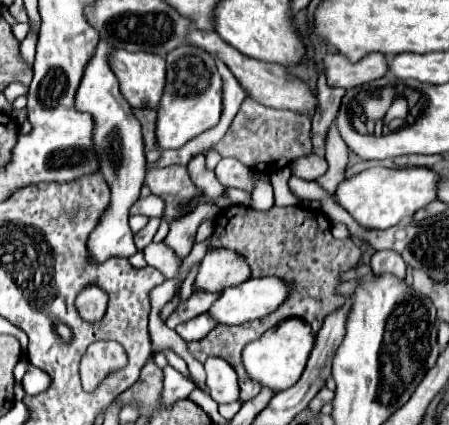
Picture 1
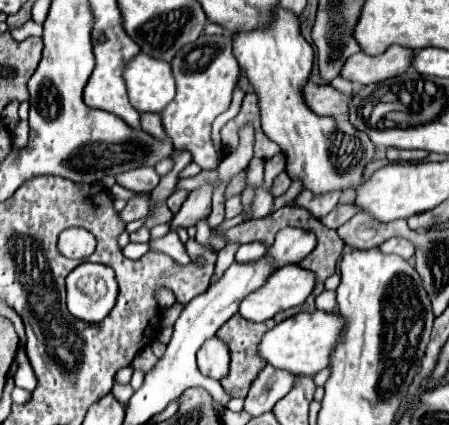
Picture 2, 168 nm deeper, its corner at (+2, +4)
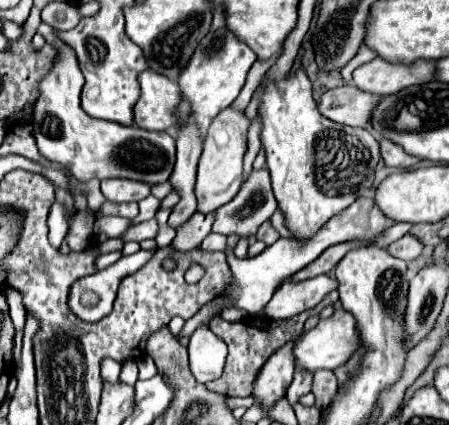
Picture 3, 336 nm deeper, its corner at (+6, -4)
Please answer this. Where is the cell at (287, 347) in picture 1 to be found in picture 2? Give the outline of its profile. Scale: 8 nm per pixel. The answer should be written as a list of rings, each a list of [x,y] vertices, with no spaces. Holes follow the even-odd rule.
[[[313,312],[313,314],[295,314],[269,332],[263,334],[257,352],[265,358],[267,364],[279,370],[287,370],[293,376],[315,376],[319,370],[329,366],[329,354],[339,342],[343,332],[343,318],[339,314],[329,312]]]

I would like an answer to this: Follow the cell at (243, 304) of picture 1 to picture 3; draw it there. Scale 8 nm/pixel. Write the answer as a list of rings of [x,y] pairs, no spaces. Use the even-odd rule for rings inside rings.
[[[317,276],[297,284],[285,282],[265,306],[265,316],[273,320],[291,318],[309,308],[315,308],[335,288],[337,288],[337,280],[329,276]]]

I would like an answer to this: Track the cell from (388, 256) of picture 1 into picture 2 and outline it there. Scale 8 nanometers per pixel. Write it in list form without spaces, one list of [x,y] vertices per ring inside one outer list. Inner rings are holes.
[[[391,238],[391,240],[383,242],[379,246],[379,250],[385,252],[385,254],[397,254],[397,256],[401,256],[405,260],[409,260],[413,256],[413,252],[415,252],[413,244],[409,240],[405,240],[405,238]]]

